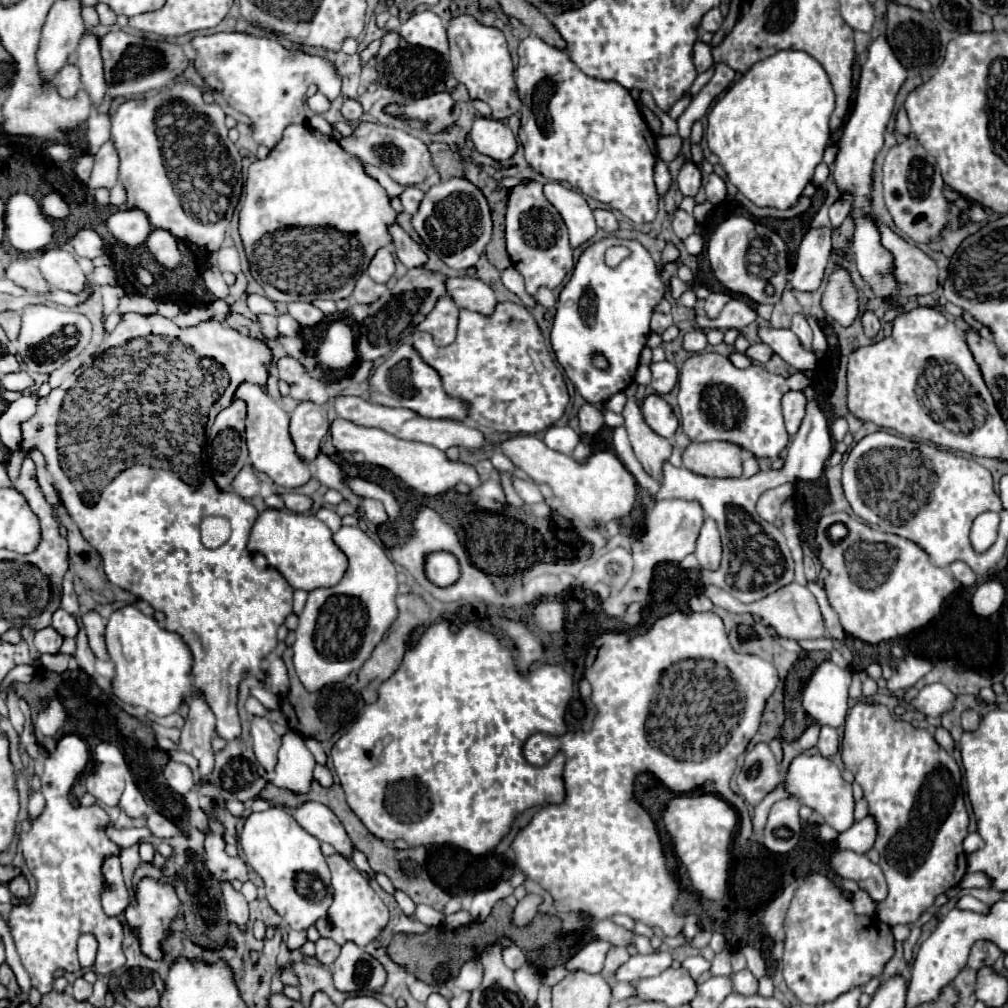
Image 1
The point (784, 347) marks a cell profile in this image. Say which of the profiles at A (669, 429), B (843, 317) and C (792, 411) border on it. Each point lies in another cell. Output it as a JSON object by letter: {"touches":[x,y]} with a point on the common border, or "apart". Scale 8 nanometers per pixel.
{"A":"apart","B":"apart","C":"apart"}

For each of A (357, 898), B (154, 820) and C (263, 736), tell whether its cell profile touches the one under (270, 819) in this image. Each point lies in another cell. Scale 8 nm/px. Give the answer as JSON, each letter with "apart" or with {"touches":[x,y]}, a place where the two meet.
{"A":{"touches":[331,890]},"B":"apart","C":"apart"}

